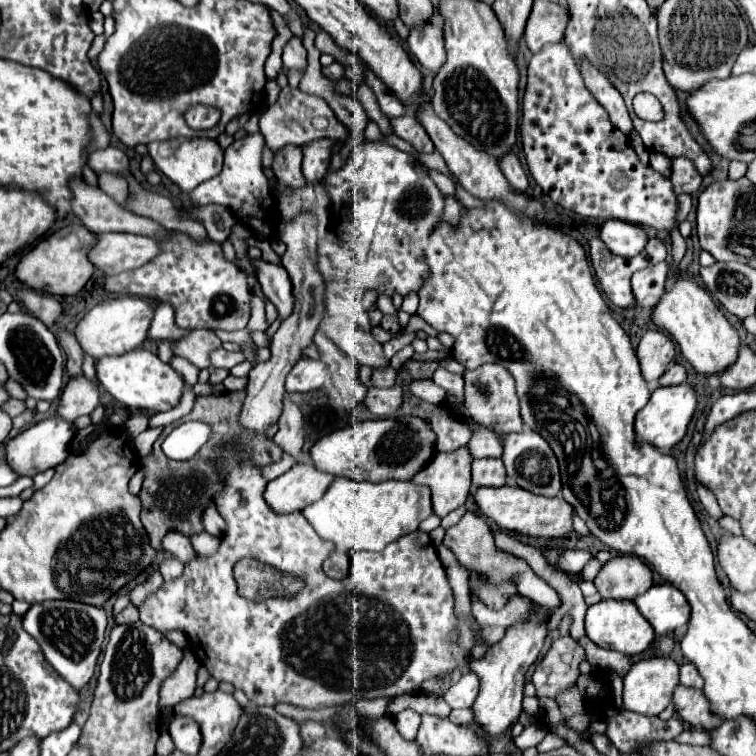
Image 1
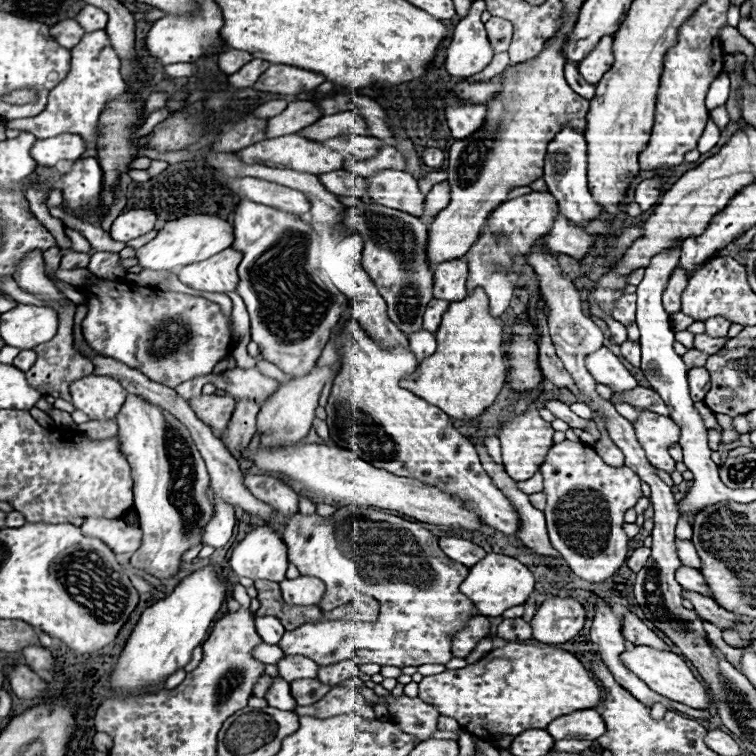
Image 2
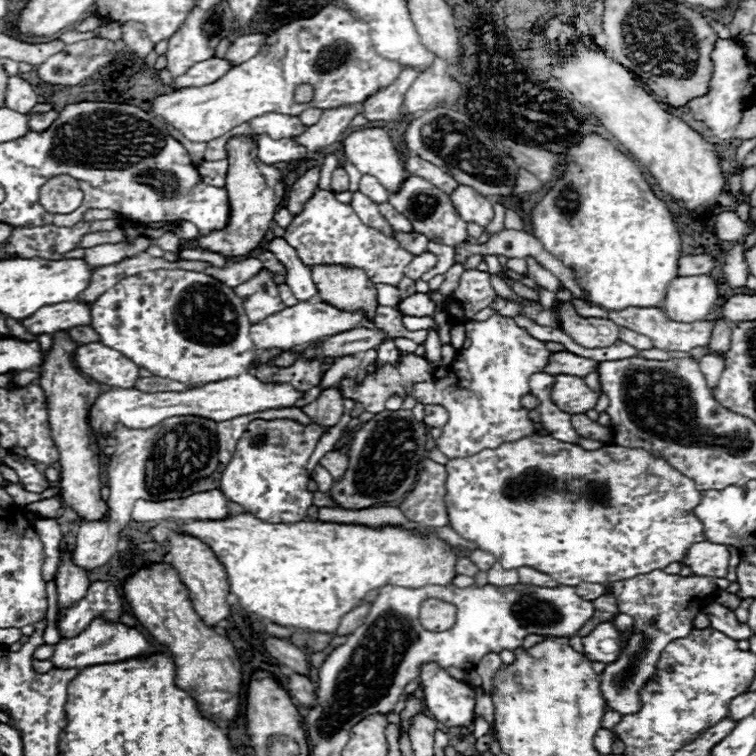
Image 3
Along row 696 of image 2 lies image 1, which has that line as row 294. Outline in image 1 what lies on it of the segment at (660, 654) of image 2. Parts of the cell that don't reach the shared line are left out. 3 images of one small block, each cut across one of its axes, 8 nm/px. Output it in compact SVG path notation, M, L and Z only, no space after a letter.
M688 278L676 280L672 288L666 290L654 308L654 322L678 342L682 356L702 376L720 376L738 358L738 348L742 342L736 328L728 322L712 296Z

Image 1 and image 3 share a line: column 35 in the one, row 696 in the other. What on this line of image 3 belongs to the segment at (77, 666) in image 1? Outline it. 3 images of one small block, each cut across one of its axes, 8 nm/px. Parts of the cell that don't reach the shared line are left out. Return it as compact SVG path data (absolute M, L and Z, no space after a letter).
M652 570L650 574L640 574L622 582L613 582L608 585L582 582L576 586L576 594L584 600L592 601L609 593L618 602L618 612L628 614L634 618L634 636L630 636L628 644L620 652L620 656L606 666L606 670L600 674L602 682L602 694L608 702L608 706L620 714L632 714L640 708L640 696L638 690L652 678L656 672L656 662L660 658L660 652L666 644L670 644L676 638L684 638L694 628L692 620L700 612L702 602L706 596L710 596L716 590L714 578L698 578L698 576L670 576L662 570Z

